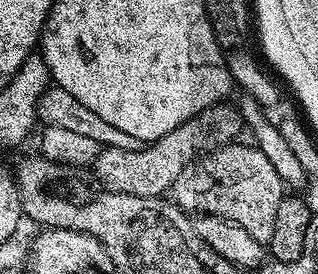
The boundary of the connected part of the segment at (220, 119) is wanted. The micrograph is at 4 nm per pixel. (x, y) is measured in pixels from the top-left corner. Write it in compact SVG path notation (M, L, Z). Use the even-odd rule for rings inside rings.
M218 104L210 110L199 112L191 120L179 124L175 132L167 132L157 142L150 142L139 151L128 151L111 146L104 147L98 153L91 167L101 185L111 192L123 192L127 196L143 196L144 198L160 198L172 191L175 180L192 162L202 154L217 150L221 146L230 145L233 138L243 130L243 119L236 105Z

